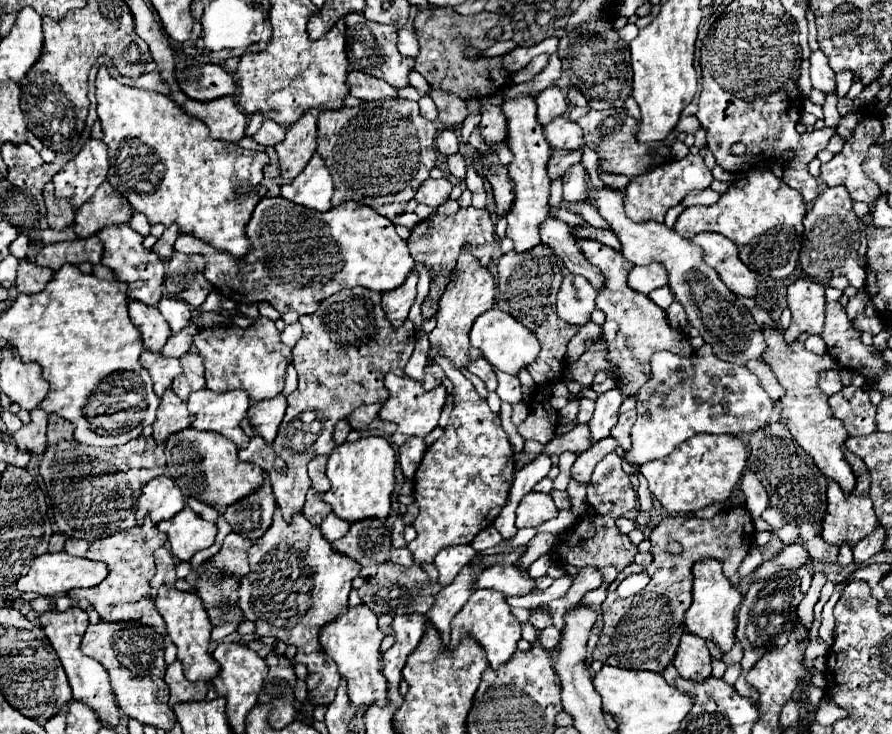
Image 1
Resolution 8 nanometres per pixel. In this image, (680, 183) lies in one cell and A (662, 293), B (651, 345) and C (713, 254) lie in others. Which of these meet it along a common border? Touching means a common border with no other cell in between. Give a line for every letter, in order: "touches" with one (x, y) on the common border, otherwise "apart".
A: apart
B: apart
C: apart

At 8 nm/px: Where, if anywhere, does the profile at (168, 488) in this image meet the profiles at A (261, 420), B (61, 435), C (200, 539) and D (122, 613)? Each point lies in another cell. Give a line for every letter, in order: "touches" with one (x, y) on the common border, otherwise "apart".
A: apart
B: touches (140, 493)
C: touches (172, 515)
D: touches (144, 519)

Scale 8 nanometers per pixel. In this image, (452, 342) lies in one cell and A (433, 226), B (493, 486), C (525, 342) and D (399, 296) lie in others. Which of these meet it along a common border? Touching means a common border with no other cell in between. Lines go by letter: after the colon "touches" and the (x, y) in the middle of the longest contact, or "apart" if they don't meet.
A: touches (471, 253)
B: touches (446, 358)
C: touches (474, 321)
D: apart

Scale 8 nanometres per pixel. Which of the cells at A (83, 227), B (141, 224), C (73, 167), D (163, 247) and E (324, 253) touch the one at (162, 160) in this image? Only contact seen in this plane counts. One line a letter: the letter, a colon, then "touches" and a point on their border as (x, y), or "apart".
A: touches (121, 195)
B: touches (145, 216)
C: touches (107, 157)
D: touches (175, 225)
E: touches (225, 250)

